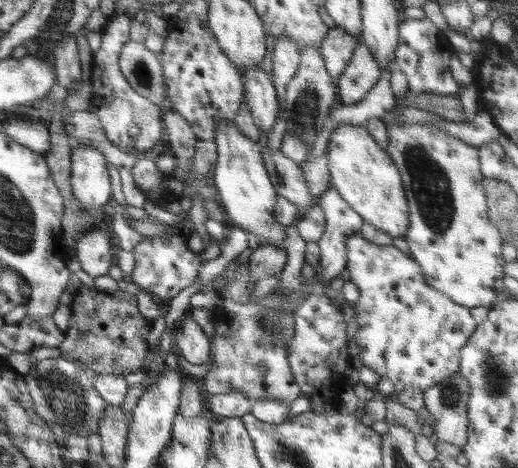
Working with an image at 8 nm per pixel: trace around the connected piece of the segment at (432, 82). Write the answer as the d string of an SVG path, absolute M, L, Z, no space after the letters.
M405 19L398 26L399 45L394 52L394 66L405 74L408 82L408 90L413 94L420 92L432 92L439 95L459 96L459 84L449 68L451 53L455 48L445 36L444 31L439 30L433 21L424 19Z

